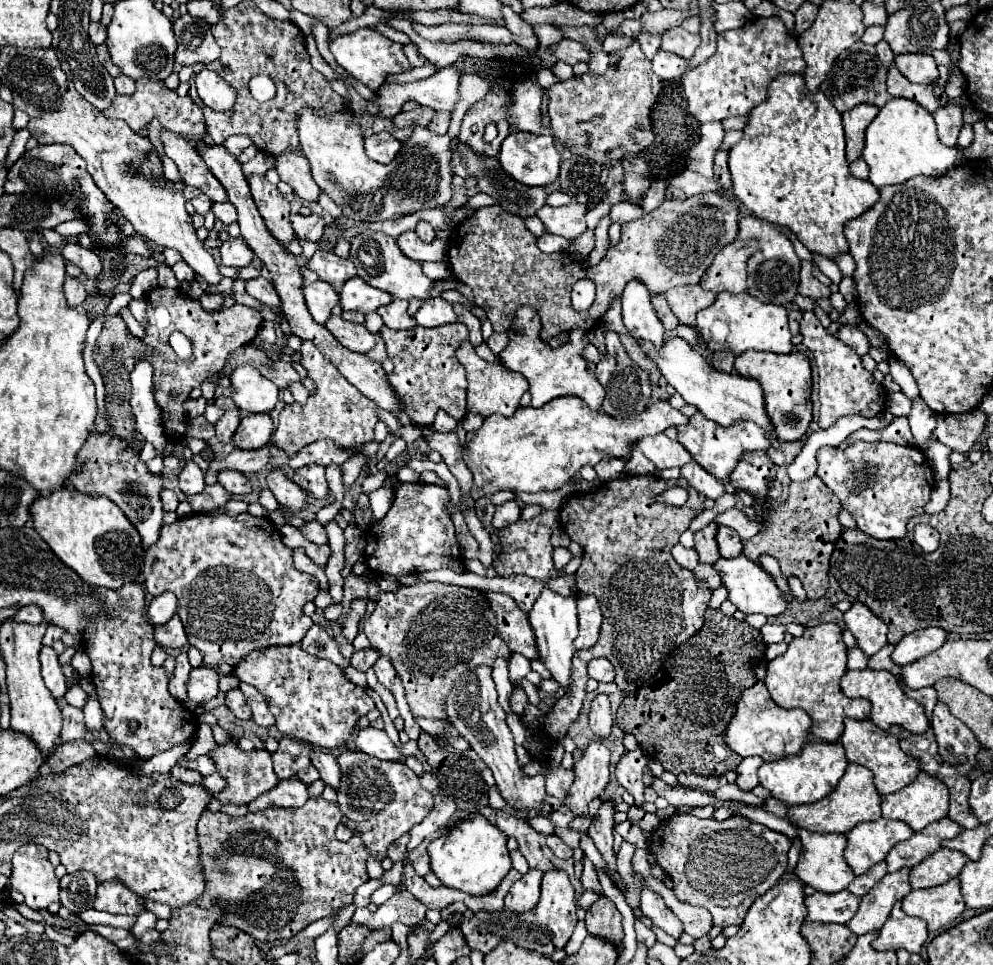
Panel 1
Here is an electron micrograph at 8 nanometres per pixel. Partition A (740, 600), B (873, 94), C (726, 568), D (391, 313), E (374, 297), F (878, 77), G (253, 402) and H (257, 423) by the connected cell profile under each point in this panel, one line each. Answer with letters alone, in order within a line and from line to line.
A C
B F
D
E
G
H

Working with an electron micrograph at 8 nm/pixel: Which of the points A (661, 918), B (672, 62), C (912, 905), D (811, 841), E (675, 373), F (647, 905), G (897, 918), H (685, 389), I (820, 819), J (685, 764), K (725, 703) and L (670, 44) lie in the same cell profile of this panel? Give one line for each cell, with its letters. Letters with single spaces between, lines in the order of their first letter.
A F
B
C
D
E H
G
I
J K
L

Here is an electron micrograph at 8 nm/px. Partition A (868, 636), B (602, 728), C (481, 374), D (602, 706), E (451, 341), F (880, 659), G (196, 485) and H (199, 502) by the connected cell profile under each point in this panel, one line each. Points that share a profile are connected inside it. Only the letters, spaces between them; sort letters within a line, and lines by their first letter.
A
B D
C
E
F
G
H

